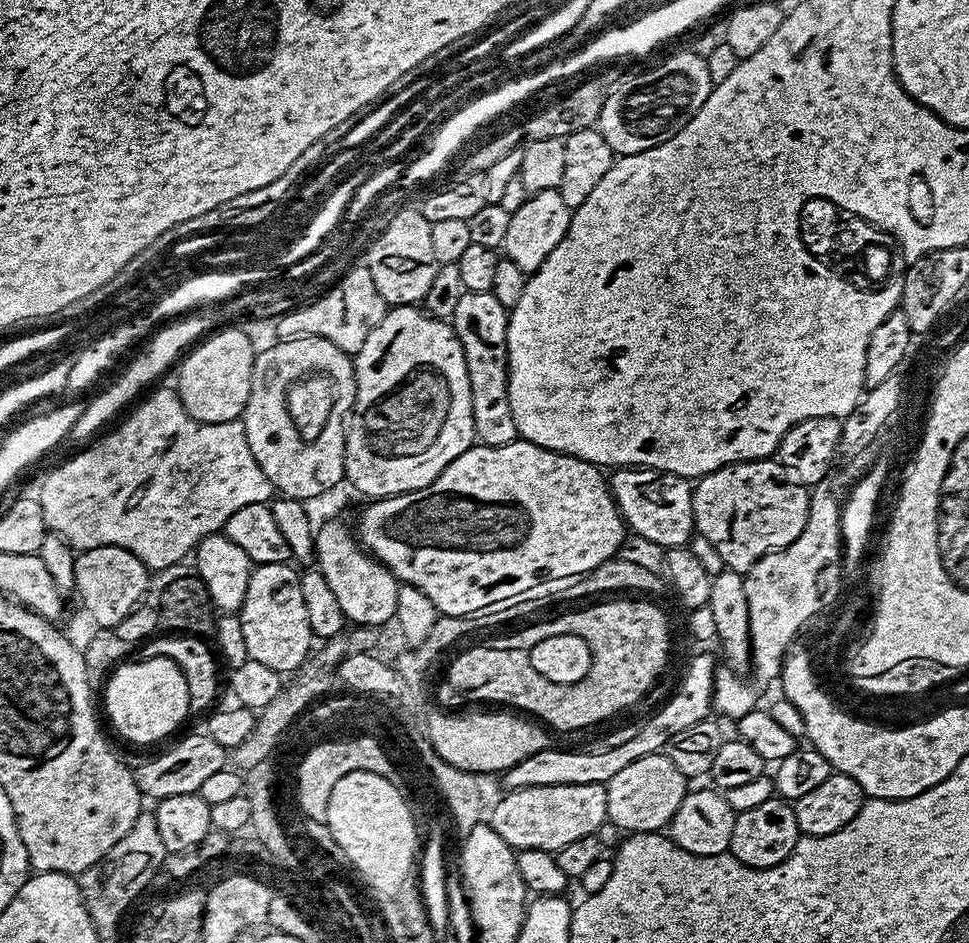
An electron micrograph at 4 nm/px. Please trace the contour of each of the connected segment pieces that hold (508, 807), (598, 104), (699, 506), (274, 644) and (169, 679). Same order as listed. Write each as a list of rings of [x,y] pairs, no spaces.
[[[563,784],[562,786],[530,786],[503,793],[505,796],[492,808],[490,823],[498,838],[506,841],[513,850],[542,850],[555,854],[562,846],[578,838],[599,833],[608,820],[608,790],[603,784]]]
[[[600,72],[597,76],[592,76],[589,80],[582,81],[573,92],[566,93],[561,100],[556,100],[553,104],[546,105],[541,112],[534,113],[525,122],[524,128],[522,125],[516,124],[513,128],[508,128],[505,132],[498,133],[489,144],[484,144],[481,148],[474,149],[457,166],[456,173],[454,173],[455,179],[461,180],[462,178],[481,175],[486,170],[490,170],[490,166],[494,166],[494,162],[498,162],[498,158],[510,154],[510,150],[520,148],[525,141],[541,140],[542,138],[563,140],[564,137],[574,134],[578,130],[586,130],[593,127],[600,119],[602,106],[606,106],[606,98],[612,93],[613,88],[620,83],[621,79],[621,73]]]
[[[775,458],[731,464],[695,481],[692,490],[692,509],[696,519],[696,532],[705,536],[710,546],[714,546],[718,554],[722,554],[725,565],[731,571],[744,574],[755,560],[759,560],[768,552],[776,551],[777,548],[790,546],[790,542],[794,542],[794,538],[802,534],[808,517],[809,495],[809,489],[790,479],[788,472]]]
[[[291,563],[255,565],[250,582],[246,586],[246,598],[238,613],[242,622],[242,638],[246,638],[248,658],[262,662],[262,666],[270,666],[270,670],[281,674],[295,673],[303,666],[314,648],[310,618],[306,618],[306,602],[302,602],[301,573],[295,572],[292,567]]]
[[[161,656],[149,660],[133,660],[133,664],[121,663],[107,677],[102,688],[104,708],[113,726],[126,739],[136,744],[152,744],[170,735],[184,719],[189,719],[186,678],[175,662]]]

